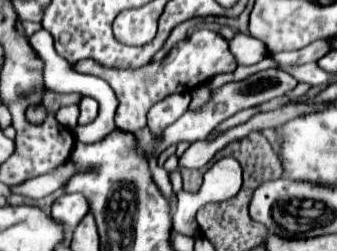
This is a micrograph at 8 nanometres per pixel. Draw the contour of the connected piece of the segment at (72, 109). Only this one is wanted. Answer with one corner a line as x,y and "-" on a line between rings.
71,104
71,106
63,106
57,110
57,120
67,126
67,128
73,128
77,126
77,116
79,116
79,108
77,104

